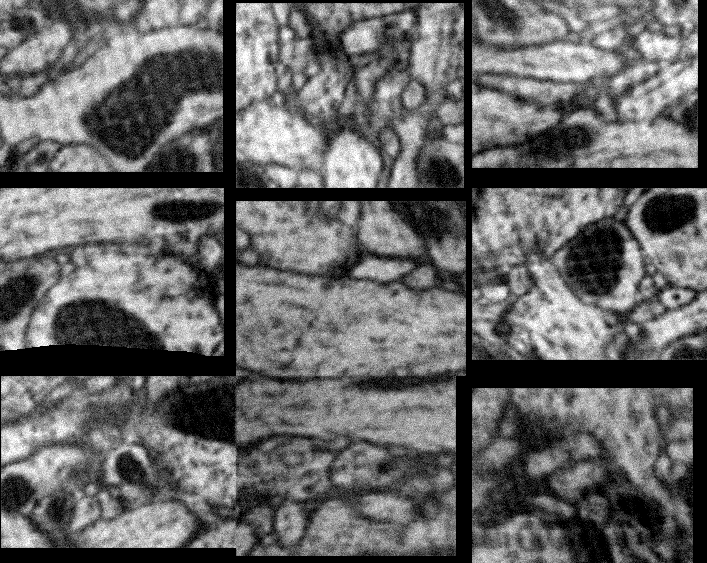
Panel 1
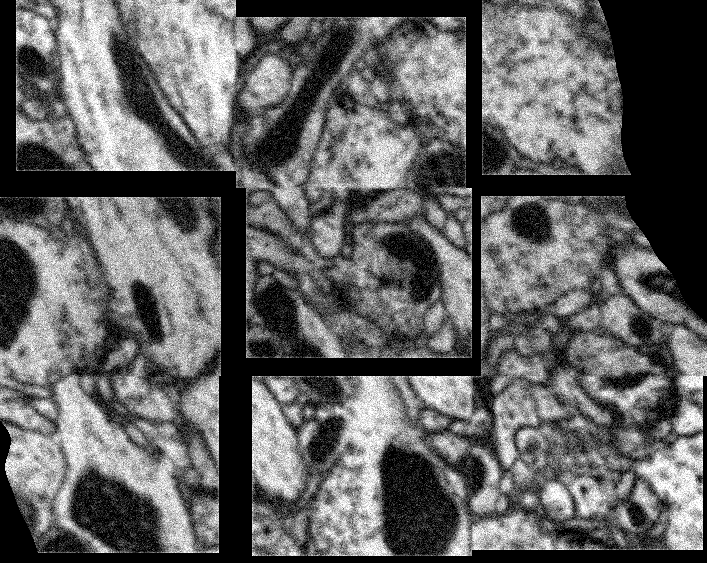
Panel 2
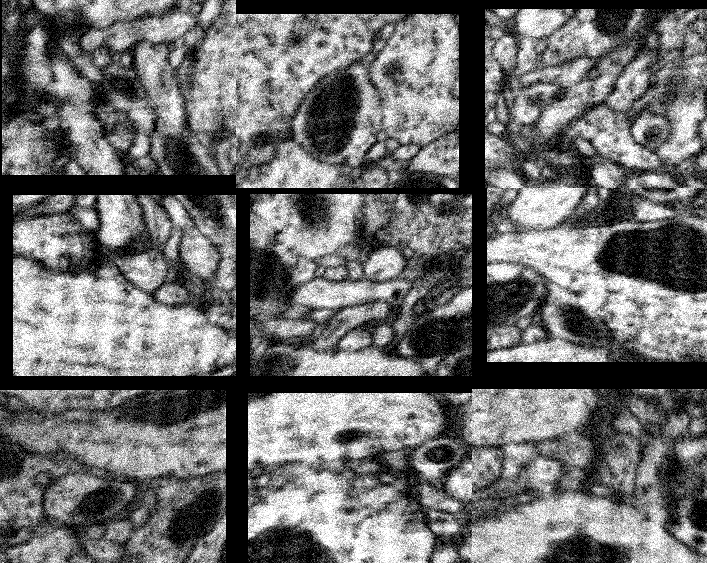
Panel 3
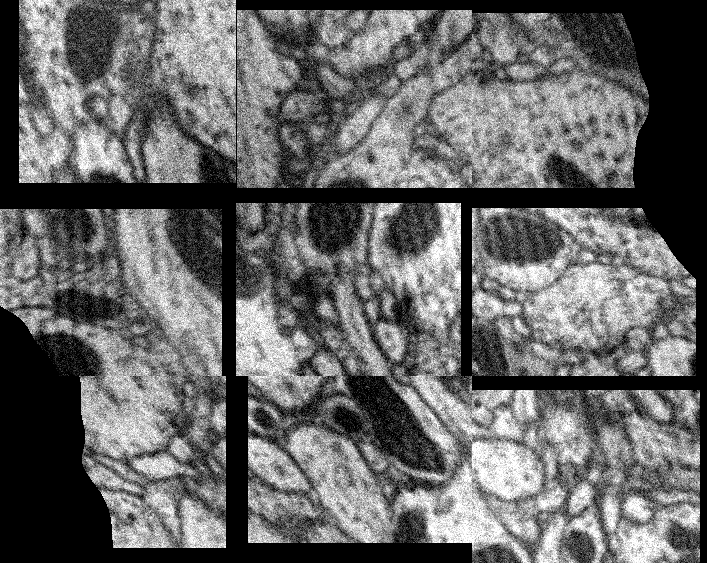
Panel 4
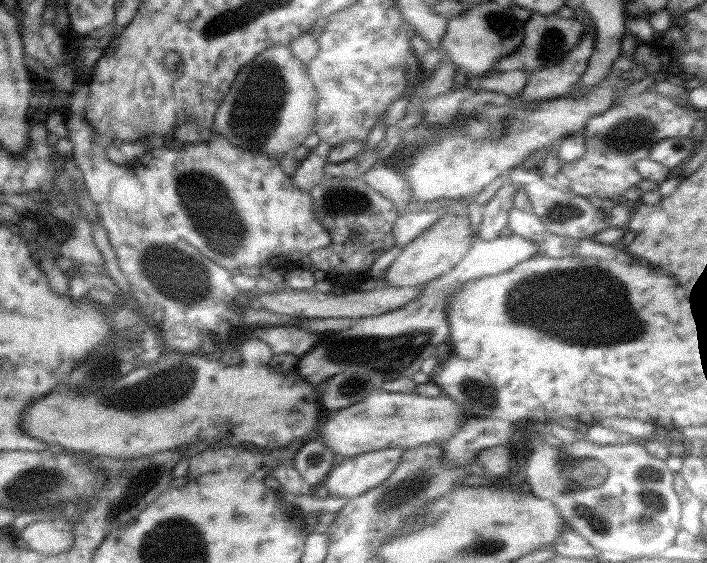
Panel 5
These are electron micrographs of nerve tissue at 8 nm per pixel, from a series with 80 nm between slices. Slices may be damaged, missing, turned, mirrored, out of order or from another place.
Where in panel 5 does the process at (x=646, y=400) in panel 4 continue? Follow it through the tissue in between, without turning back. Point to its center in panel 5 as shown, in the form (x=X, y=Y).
(x=510, y=84)

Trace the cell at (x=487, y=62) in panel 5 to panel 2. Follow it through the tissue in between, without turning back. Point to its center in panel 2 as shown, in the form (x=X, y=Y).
(x=621, y=318)

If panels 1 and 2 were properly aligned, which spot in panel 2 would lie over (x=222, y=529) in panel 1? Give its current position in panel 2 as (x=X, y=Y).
(x=295, y=541)

